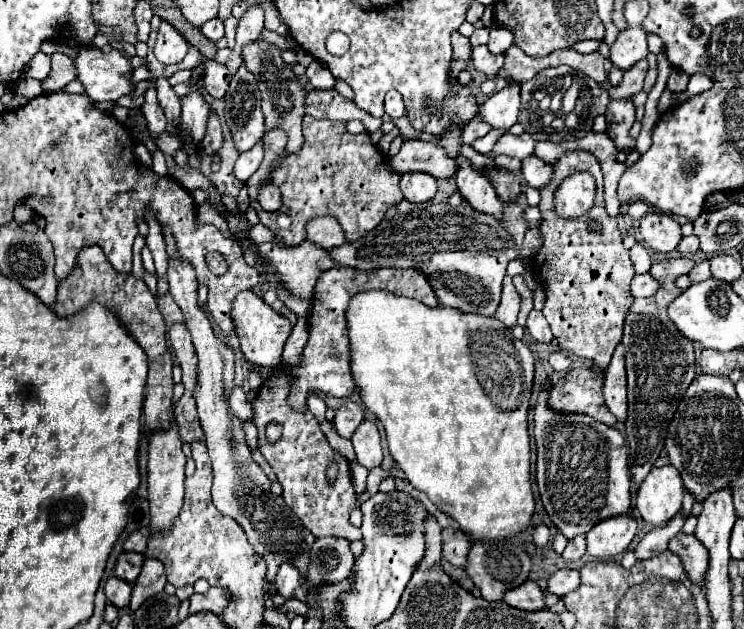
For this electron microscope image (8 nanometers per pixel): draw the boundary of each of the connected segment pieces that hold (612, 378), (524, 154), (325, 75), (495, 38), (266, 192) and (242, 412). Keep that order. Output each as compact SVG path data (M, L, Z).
M619 344L613 352L611 364L605 370L603 396L607 408L617 416L619 422L627 418L627 378L625 378L625 350Z
M523 132L521 136L505 134L505 136L497 142L491 158L495 158L497 154L507 154L507 156L517 156L519 160L525 160L525 158L529 158L529 156L535 154L535 144L537 144L537 142L535 142L527 132Z
M313 60L307 68L307 80L311 88L317 90L333 90L335 88L335 76L329 72L329 68L325 68L325 64Z
M493 26L491 28L491 36L489 36L489 52L491 54L505 54L507 48L513 44L513 34L501 26Z
M265 180L265 185L261 188L259 196L257 198L263 210L269 210L269 212L277 212L281 208L282 196L277 187L270 185L269 180Z
M239 386L233 388L233 394L231 394L231 398L229 398L229 408L231 408L241 420L253 422L253 414L251 414L253 408L251 408L251 402L245 398L243 388L239 388Z

